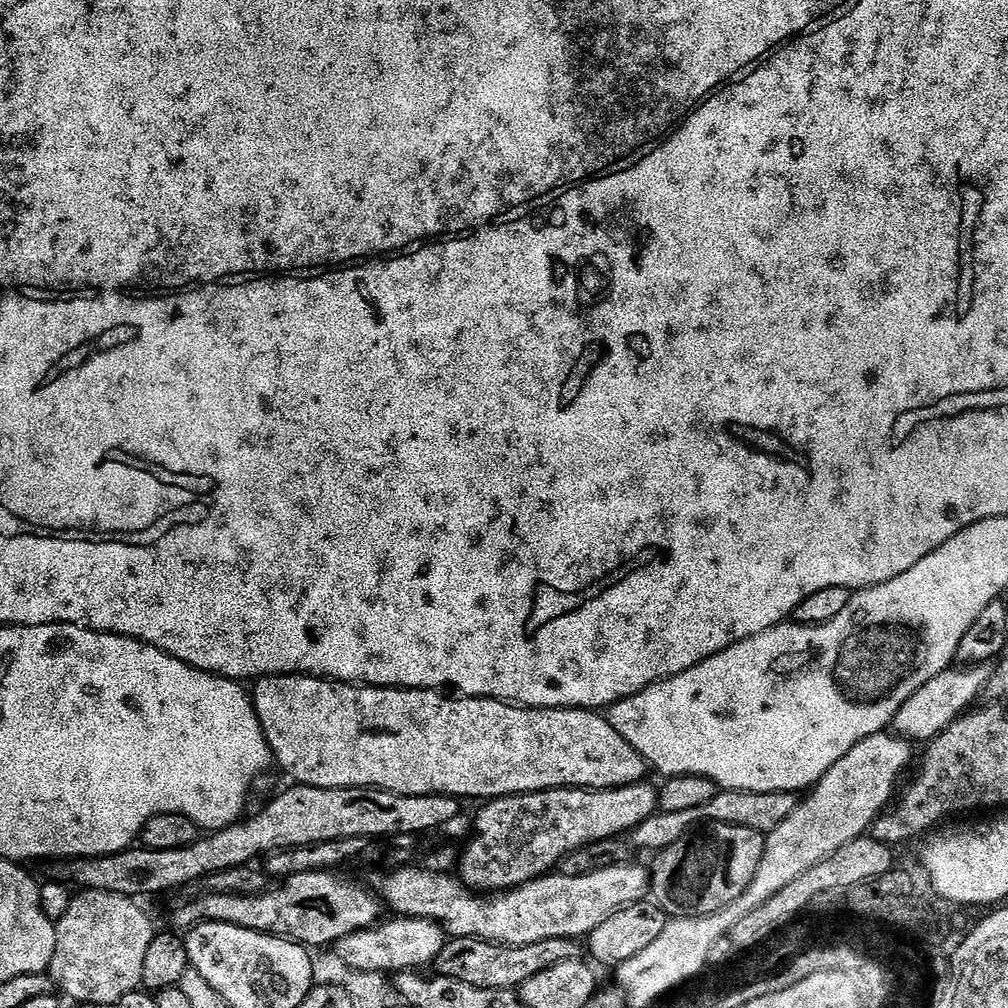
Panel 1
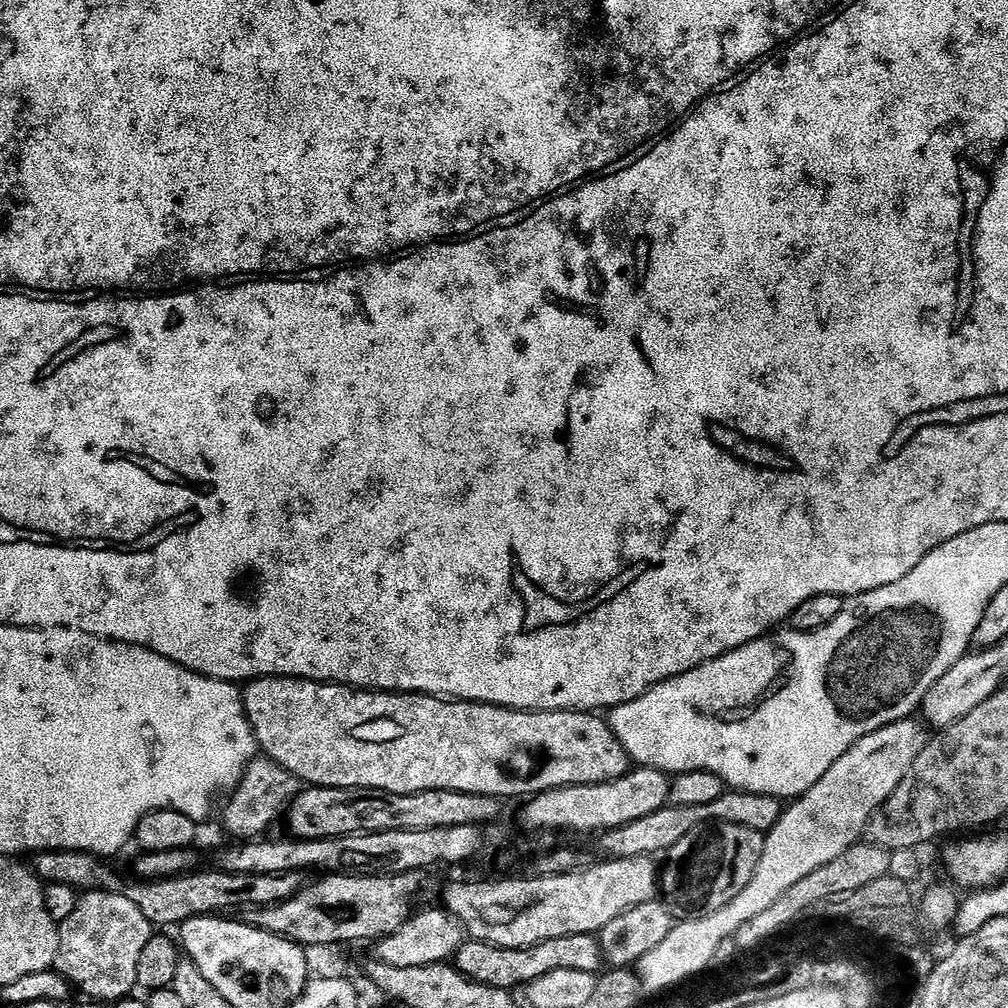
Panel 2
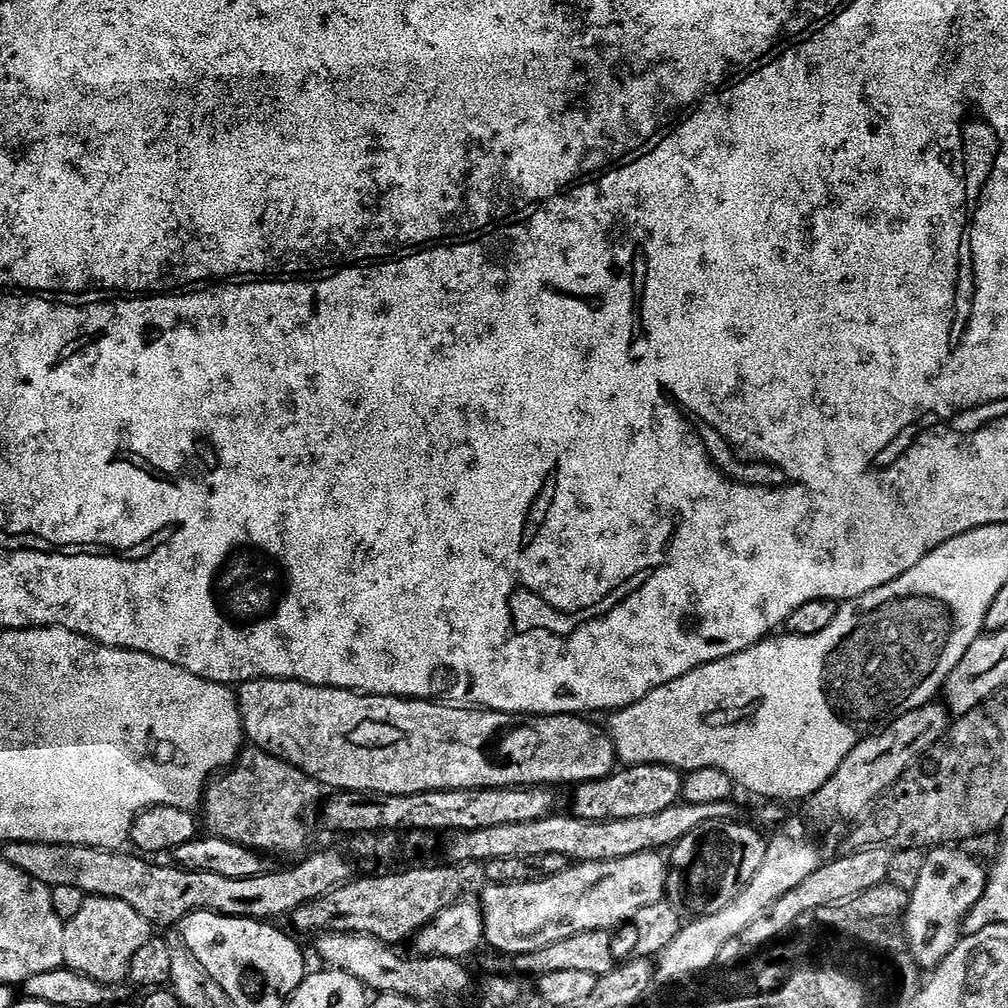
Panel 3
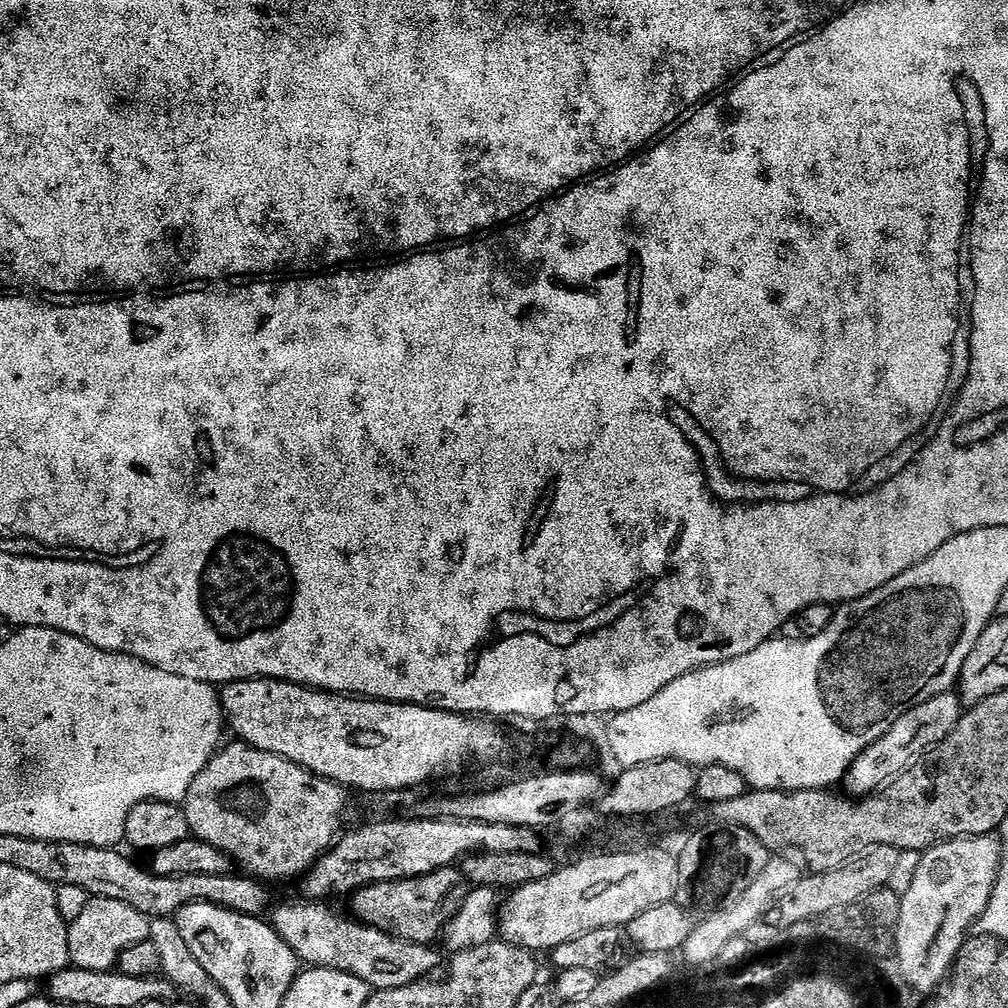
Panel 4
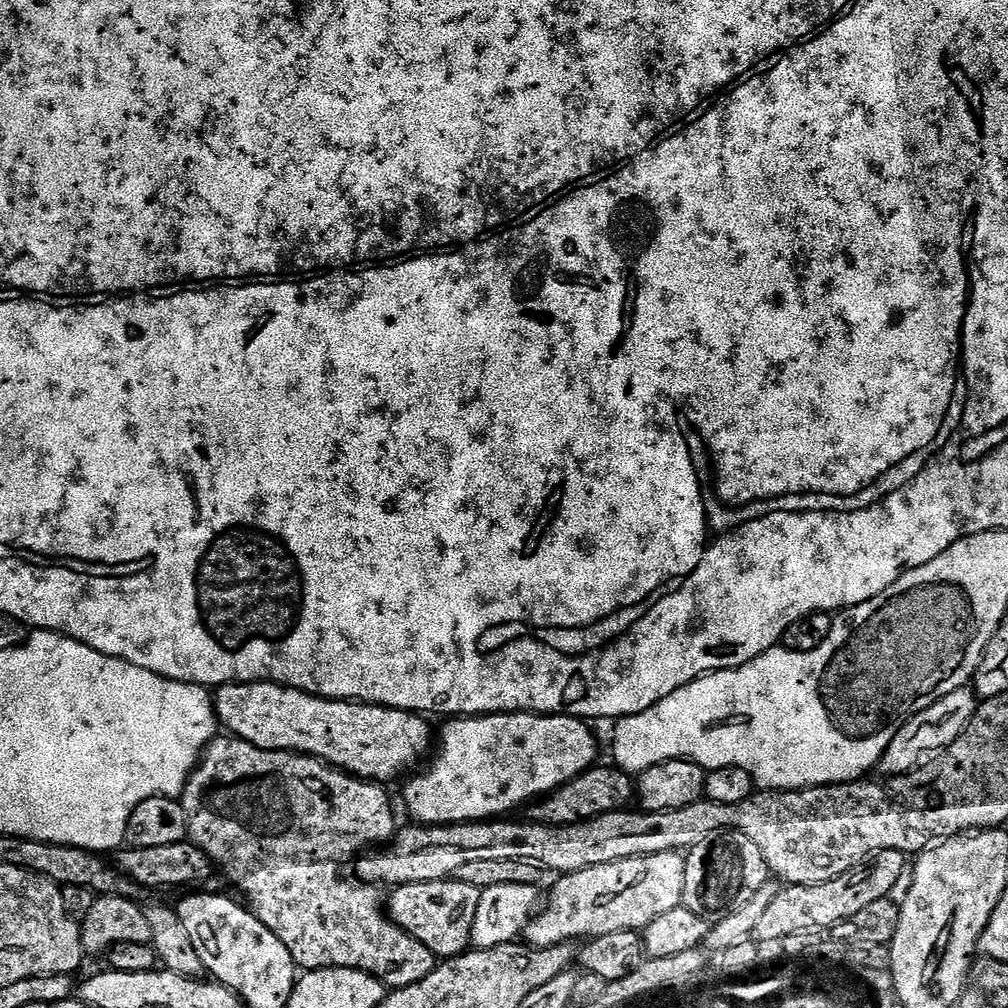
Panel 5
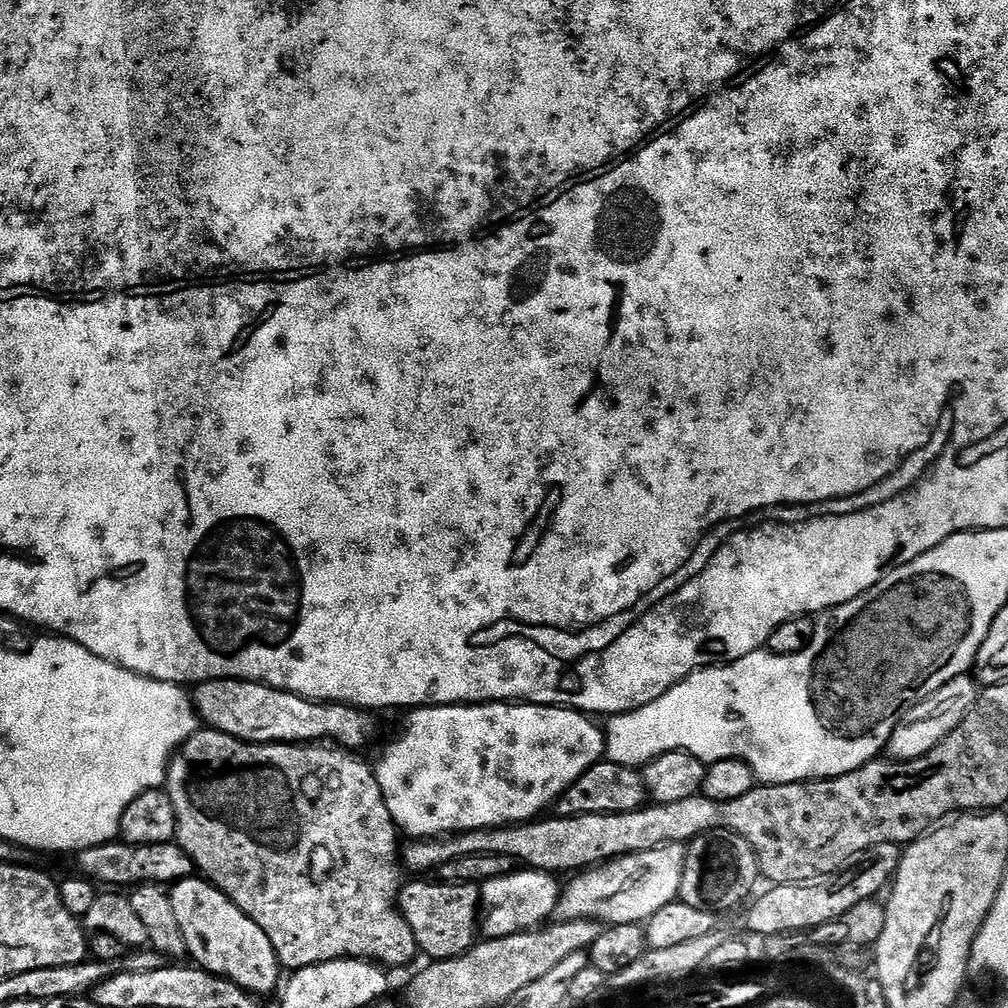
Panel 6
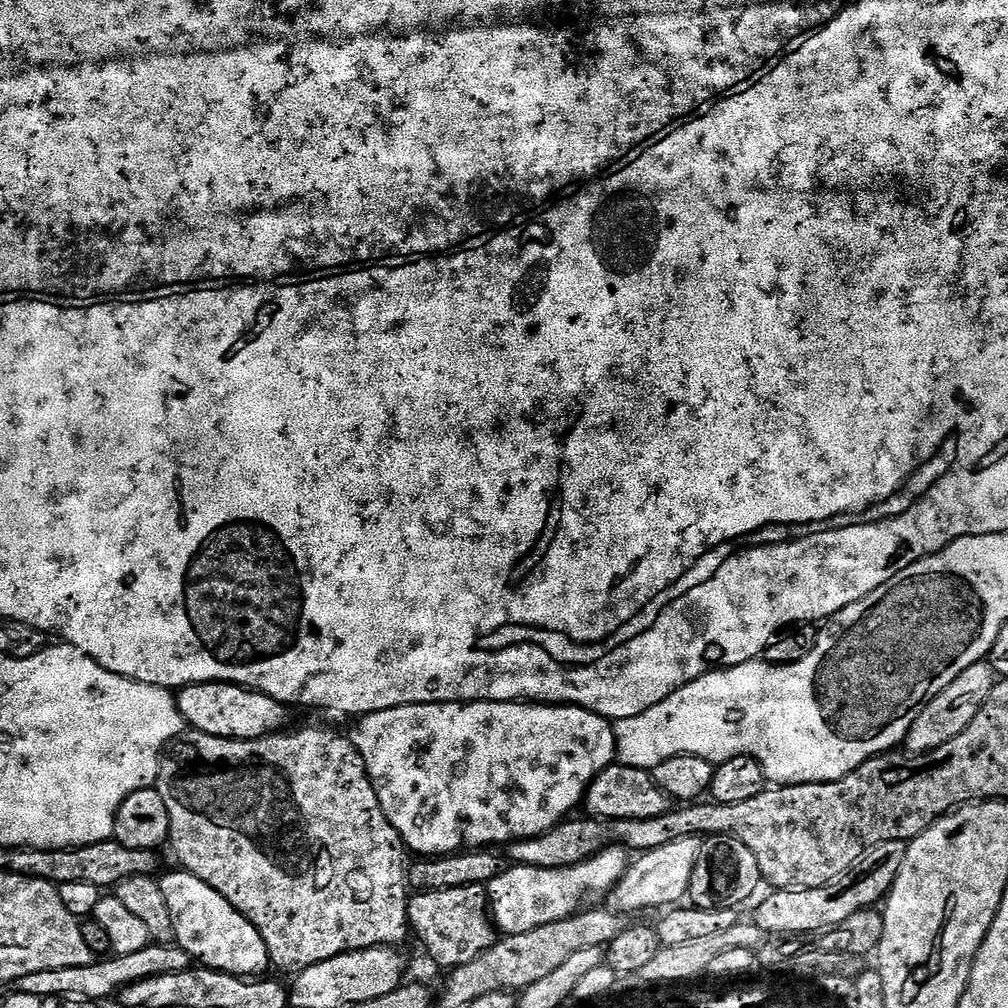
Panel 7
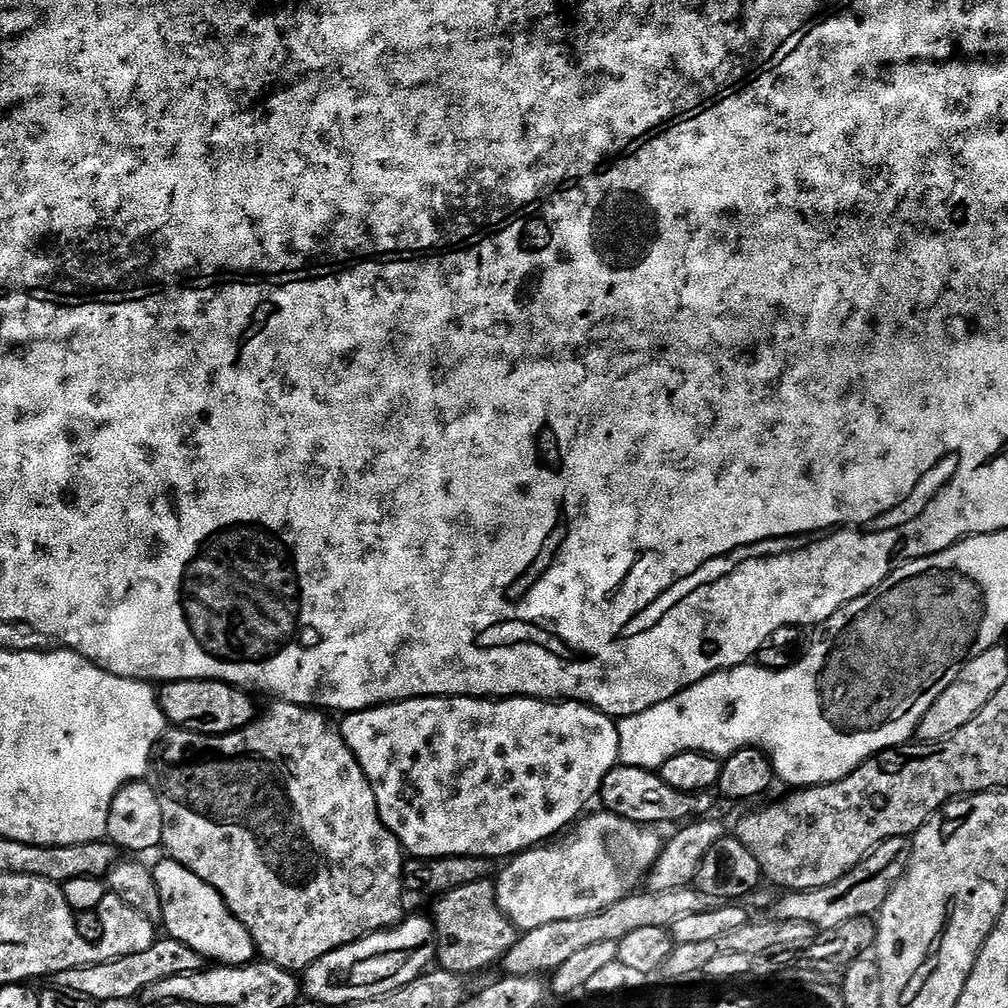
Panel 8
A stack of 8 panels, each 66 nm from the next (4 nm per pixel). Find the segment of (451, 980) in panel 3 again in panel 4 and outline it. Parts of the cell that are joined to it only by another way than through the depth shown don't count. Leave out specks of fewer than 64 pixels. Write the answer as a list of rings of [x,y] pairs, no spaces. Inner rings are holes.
[[[277,903],[271,913],[273,916],[270,916],[272,927],[286,942],[286,946],[290,946],[301,965],[354,974],[354,978],[362,978],[362,982],[366,982],[372,990],[410,986],[415,980],[433,975],[441,967],[435,947],[398,940],[382,930],[371,928],[369,924],[361,924],[351,915],[343,916],[342,913],[327,908],[327,903],[303,903]]]

